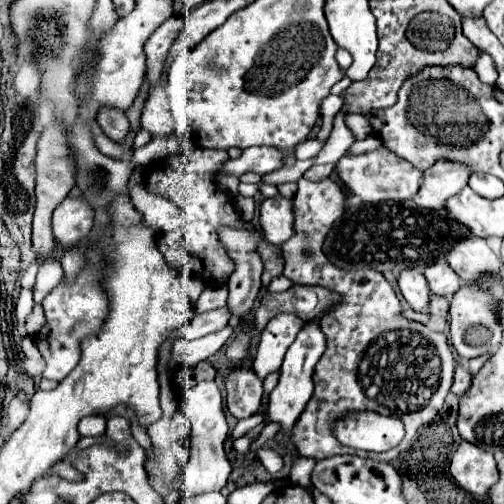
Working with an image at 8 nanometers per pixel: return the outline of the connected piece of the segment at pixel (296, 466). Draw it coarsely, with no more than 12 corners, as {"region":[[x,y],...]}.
{"region":[[296,457],[290,481],[310,487],[316,459]]}

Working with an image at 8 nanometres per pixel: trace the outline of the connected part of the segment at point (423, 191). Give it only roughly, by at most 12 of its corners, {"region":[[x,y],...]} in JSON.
{"region":[[438,161],[420,183],[420,207],[442,209],[468,183],[462,163]]}

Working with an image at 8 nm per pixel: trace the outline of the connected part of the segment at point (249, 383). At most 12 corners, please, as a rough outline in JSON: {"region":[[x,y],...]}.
{"region":[[236,369],[226,381],[226,407],[236,419],[260,409],[262,379]]}

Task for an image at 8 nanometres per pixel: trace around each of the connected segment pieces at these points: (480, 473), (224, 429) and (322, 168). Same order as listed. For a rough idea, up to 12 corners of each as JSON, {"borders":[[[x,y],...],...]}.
{"borders":[[[458,445],[450,473],[462,489],[486,495],[498,481],[494,455]],[[214,381],[184,391],[192,423],[184,499],[220,491],[232,467]],[[315,165],[303,177],[311,181],[329,177],[335,166]]]}

